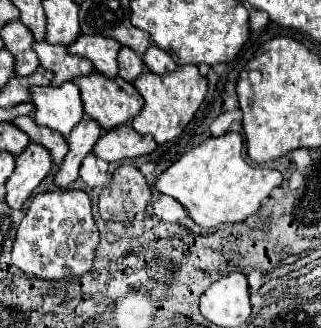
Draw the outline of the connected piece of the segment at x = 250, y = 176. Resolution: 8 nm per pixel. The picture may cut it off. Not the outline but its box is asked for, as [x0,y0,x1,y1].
[155,131,283,229]

